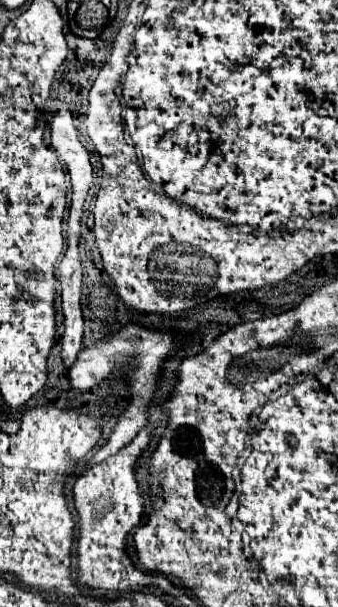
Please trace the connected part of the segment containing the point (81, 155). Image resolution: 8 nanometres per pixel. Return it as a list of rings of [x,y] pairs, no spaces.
[[[56,112],[50,128],[52,128],[52,146],[58,158],[66,164],[72,180],[72,206],[66,224],[66,234],[72,238],[72,234],[76,236],[80,230],[82,204],[88,196],[88,188],[92,182],[92,166],[90,166],[88,150],[78,142],[74,116],[70,112]]]

